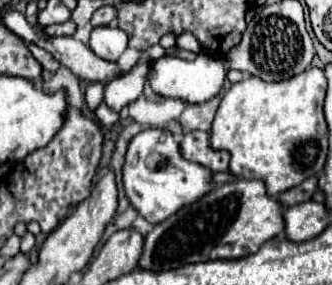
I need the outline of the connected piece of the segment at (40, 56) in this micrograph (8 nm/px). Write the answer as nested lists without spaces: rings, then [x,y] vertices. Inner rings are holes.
[[[29,45],[29,51],[31,51],[33,57],[41,63],[43,69],[47,69],[47,71],[51,71],[51,73],[55,73],[55,71],[59,69],[59,61],[55,61],[45,49],[41,49],[41,47],[37,47],[37,45]]]

